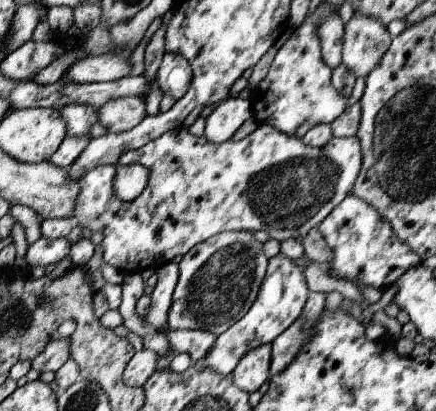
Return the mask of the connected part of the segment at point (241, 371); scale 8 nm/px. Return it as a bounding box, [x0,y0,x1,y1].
[234,343,272,394]

